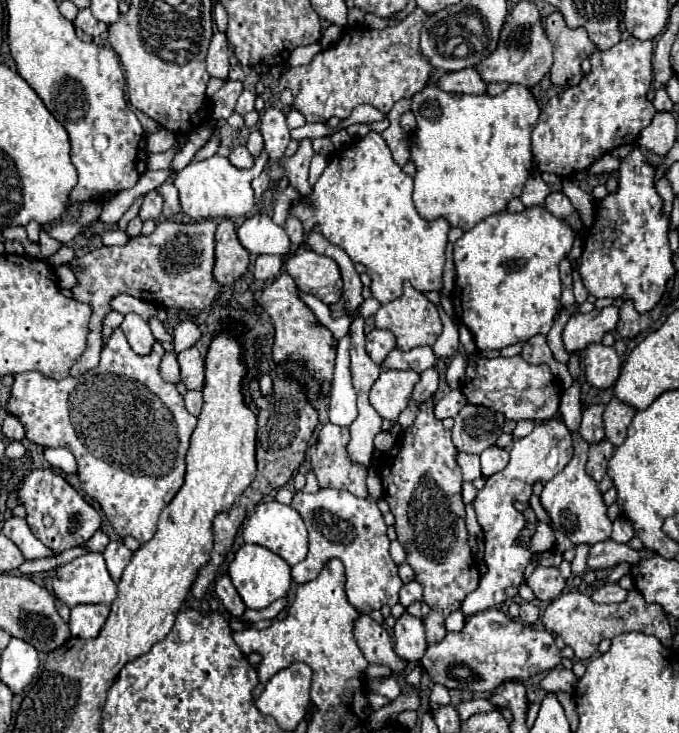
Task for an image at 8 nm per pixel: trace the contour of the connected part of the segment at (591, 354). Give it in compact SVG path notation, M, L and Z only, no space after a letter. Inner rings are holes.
M594 342L586 348L582 368L586 380L596 388L612 388L616 378L620 376L620 358L612 346L604 346L602 342Z

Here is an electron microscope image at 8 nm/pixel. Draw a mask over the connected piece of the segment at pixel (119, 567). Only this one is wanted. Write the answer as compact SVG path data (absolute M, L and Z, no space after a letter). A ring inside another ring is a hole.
M110 542L106 546L106 550L102 552L102 556L106 560L106 566L108 566L112 580L120 582L120 576L132 558L132 550L128 550L122 542Z

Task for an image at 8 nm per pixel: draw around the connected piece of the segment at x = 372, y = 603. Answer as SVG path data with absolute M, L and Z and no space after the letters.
M320 488L314 494L296 492L292 498L292 508L300 512L304 518L304 524L308 528L308 556L292 566L292 578L296 584L304 584L308 580L314 580L318 576L322 564L330 558L340 558L346 568L346 596L352 606L356 606L358 612L368 614L370 610L380 610L384 604L394 606L398 604L398 588L402 586L402 580L398 578L398 566L392 562L388 546L390 540L386 536L386 524L382 518L382 512L376 506L374 498L358 498L346 490L332 490L332 488Z

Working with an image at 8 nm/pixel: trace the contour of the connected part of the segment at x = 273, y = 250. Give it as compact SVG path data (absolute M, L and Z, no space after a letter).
M254 214L246 218L238 226L238 240L240 244L254 254L276 254L276 256L288 256L290 240L278 224L272 222L266 214Z

